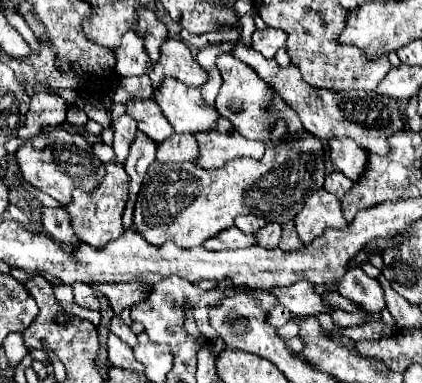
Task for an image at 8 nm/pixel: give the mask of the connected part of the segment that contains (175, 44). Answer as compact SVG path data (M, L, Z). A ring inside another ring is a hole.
M167 41L161 45L161 59L149 65L147 75L151 77L155 89L157 83L161 83L161 79L165 77L173 77L193 87L201 87L209 79L207 71L201 69L201 65L191 57L187 45L179 41Z

